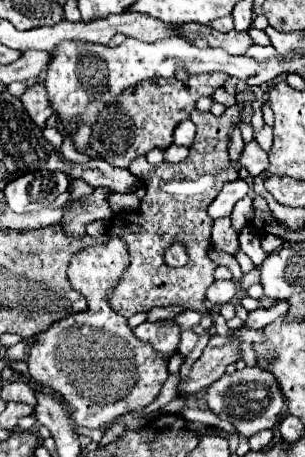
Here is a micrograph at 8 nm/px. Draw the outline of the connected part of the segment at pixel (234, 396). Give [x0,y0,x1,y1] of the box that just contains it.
[202,367,284,437]

